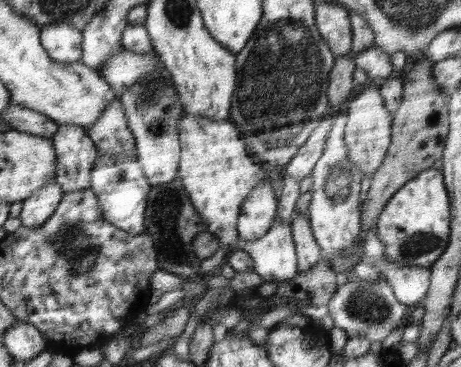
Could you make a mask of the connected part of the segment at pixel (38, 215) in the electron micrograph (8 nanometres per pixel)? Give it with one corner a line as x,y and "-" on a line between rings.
55,180
49,181
43,187
33,191
22,202
22,210
19,216
21,224
27,227
41,227
57,209
63,195
61,185

